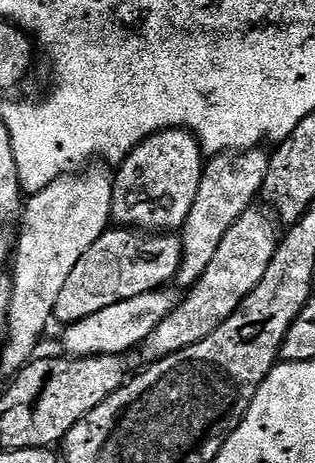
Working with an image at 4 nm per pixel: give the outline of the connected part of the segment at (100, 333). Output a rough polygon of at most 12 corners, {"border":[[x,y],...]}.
{"border":[[159,290],[65,325],[68,356],[130,354],[178,305]]}

